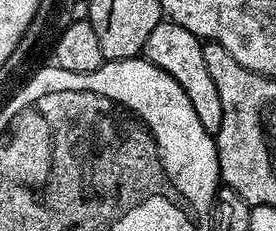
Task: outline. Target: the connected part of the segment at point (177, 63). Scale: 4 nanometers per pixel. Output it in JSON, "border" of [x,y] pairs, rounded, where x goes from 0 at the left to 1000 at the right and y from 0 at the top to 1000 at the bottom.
{"border":[[[594,78],[569,113],[554,113],[540,165],[525,165],[511,242],[554,286],[598,303],[598,320],[612,320],[612,338],[627,338],[641,372],[670,390],[685,442],[699,442],[699,481],[728,524],[728,545],[743,545],[750,571],[775,580],[801,563],[801,407],[786,407],[786,372],[772,372],[757,286],[743,286],[736,195],[739,177],[670,130],[670,113],[641,113],[623,87]]]}

